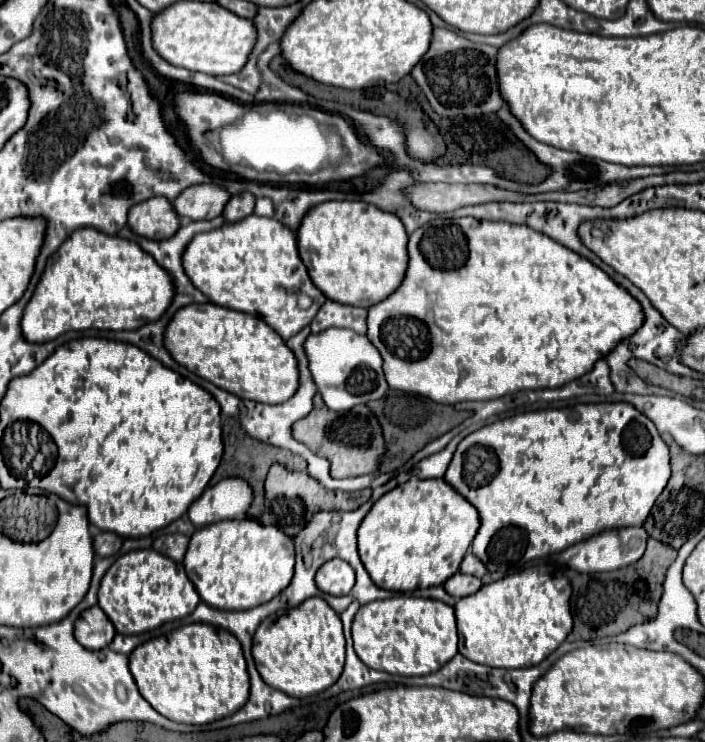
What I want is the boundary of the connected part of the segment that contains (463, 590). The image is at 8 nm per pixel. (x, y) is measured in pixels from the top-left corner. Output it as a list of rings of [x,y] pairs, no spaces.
[[[455,572],[445,584],[443,588],[455,598],[465,598],[469,594],[475,594],[479,588],[481,588],[481,580],[477,576],[469,576],[469,574],[463,574],[463,572]]]

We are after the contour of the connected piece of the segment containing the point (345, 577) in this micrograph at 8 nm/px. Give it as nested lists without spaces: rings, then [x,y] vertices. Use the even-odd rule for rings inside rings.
[[[333,558],[317,570],[315,582],[317,582],[317,588],[327,594],[345,596],[355,586],[355,572],[345,560]]]

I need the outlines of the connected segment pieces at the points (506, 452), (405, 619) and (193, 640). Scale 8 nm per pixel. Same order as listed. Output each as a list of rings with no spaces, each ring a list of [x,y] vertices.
[[[601,402],[601,404],[575,404],[575,406],[567,406],[567,408],[549,408],[549,410],[537,410],[537,412],[523,412],[523,414],[515,414],[511,418],[503,418],[497,420],[493,424],[487,424],[475,432],[471,432],[469,436],[465,436],[455,454],[453,460],[445,472],[445,482],[451,484],[461,496],[465,496],[473,506],[477,506],[479,512],[479,530],[473,538],[473,554],[489,568],[489,572],[517,572],[519,564],[535,560],[535,558],[545,558],[549,554],[557,554],[581,540],[587,540],[593,534],[599,534],[603,530],[611,530],[611,528],[625,528],[625,526],[639,526],[645,522],[645,518],[649,516],[657,496],[661,494],[661,490],[665,488],[667,480],[671,476],[671,466],[669,466],[669,448],[667,444],[661,440],[659,432],[655,430],[655,424],[649,418],[643,418],[643,414],[639,414],[639,410],[635,410],[635,406],[625,404],[625,402]]]
[[[399,596],[361,606],[351,633],[357,656],[369,668],[401,676],[425,676],[457,654],[456,624],[453,608],[439,600]]]
[[[185,624],[167,636],[157,636],[137,646],[129,656],[129,670],[141,696],[165,718],[183,724],[209,724],[235,714],[249,698],[249,674],[241,644],[233,634],[209,624]]]

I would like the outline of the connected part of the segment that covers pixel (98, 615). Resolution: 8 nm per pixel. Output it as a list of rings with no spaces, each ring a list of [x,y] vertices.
[[[91,606],[83,610],[83,614],[75,622],[75,638],[85,648],[101,650],[111,644],[113,636],[115,636],[115,628],[99,606]]]

